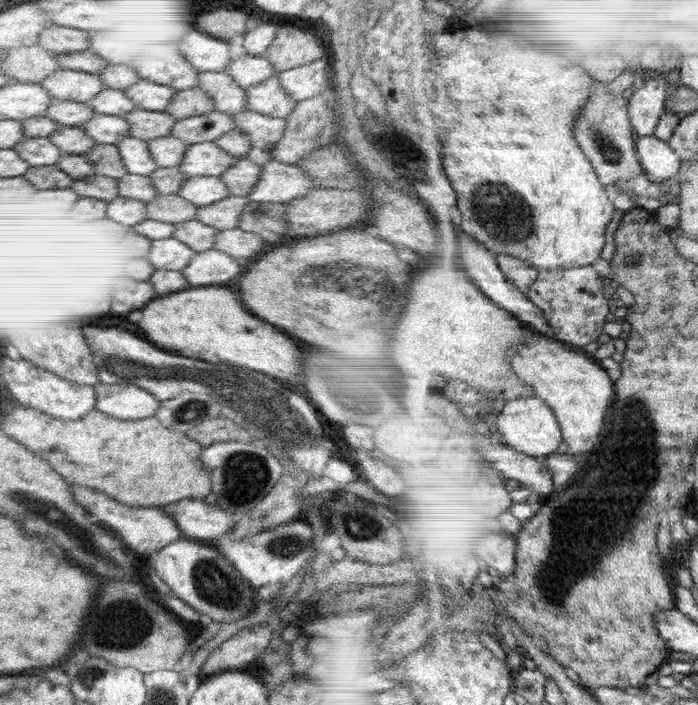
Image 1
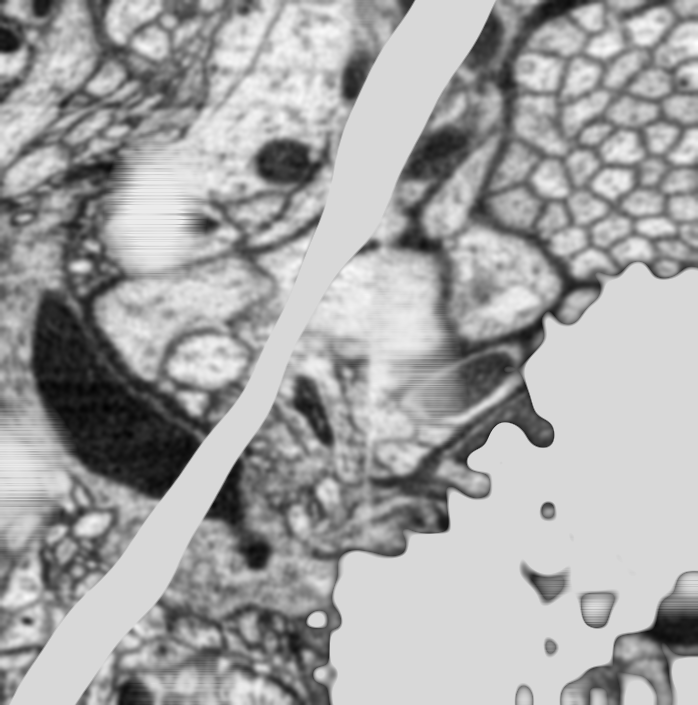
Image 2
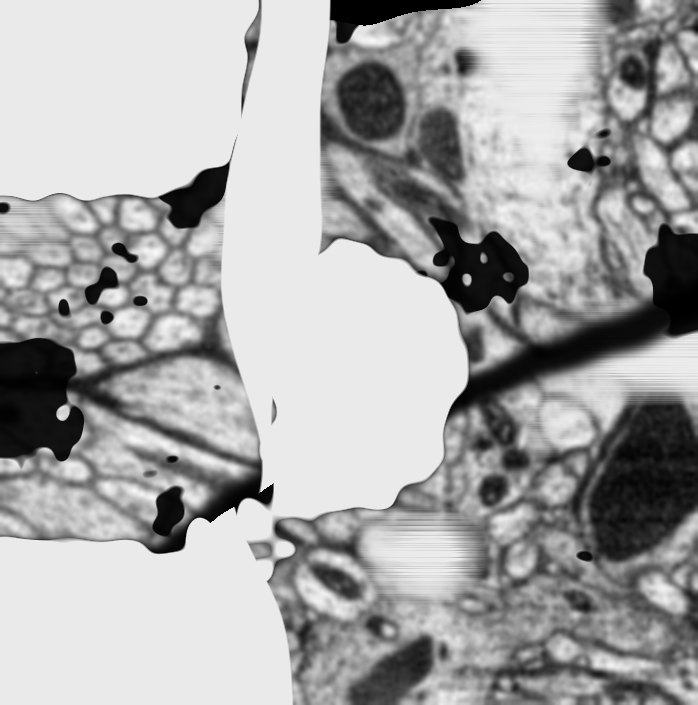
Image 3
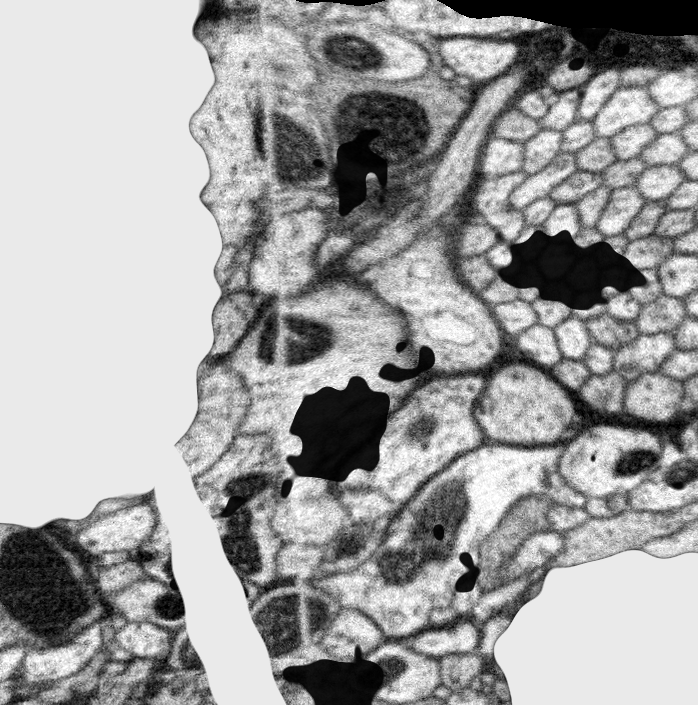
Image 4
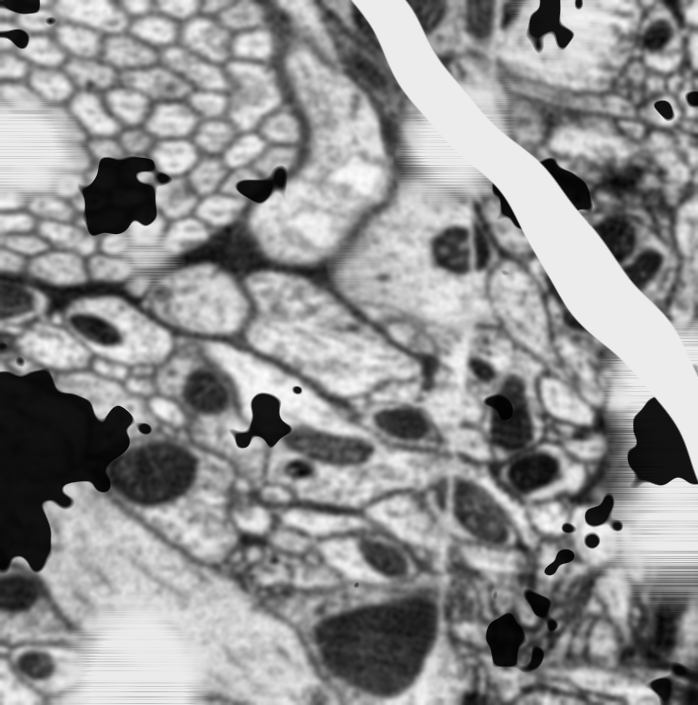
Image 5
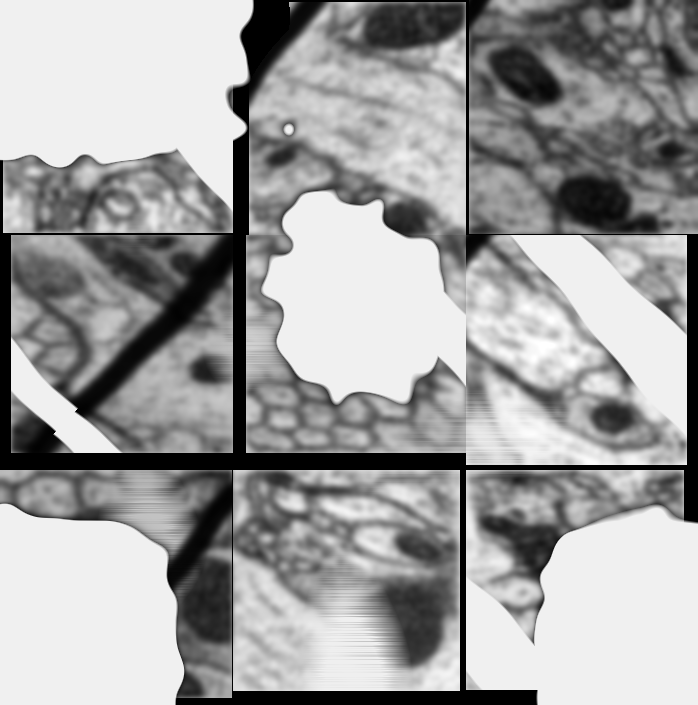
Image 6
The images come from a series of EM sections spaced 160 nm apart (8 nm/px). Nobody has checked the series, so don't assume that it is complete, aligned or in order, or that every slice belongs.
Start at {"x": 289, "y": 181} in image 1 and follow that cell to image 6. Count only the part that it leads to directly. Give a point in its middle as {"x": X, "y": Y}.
{"x": 451, "y": 396}

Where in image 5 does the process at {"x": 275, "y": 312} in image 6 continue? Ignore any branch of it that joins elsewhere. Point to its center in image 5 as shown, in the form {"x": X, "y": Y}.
{"x": 88, "y": 75}

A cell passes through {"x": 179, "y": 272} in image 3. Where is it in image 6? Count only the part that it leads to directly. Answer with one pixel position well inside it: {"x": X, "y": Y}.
{"x": 434, "y": 427}

